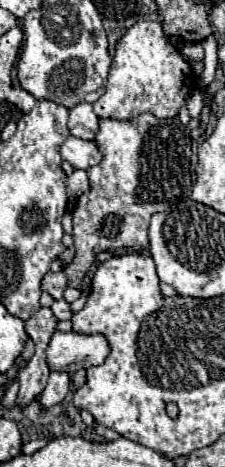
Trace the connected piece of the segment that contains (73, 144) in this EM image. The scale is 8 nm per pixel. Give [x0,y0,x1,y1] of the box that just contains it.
[60,136,102,170]

